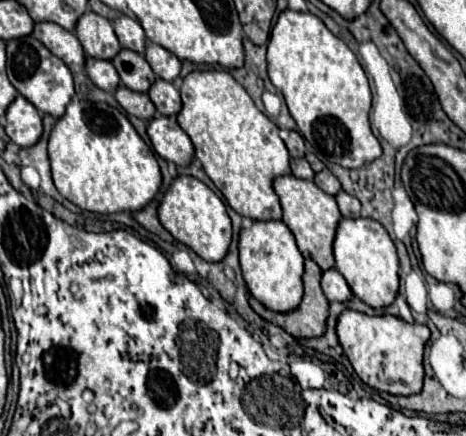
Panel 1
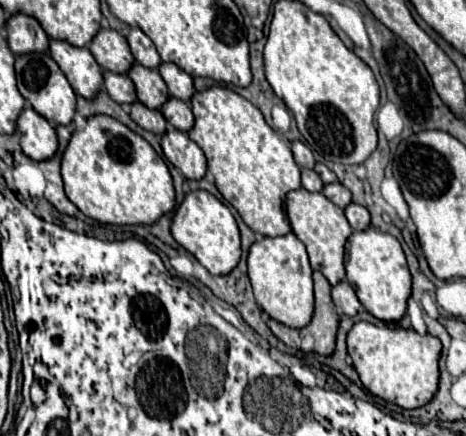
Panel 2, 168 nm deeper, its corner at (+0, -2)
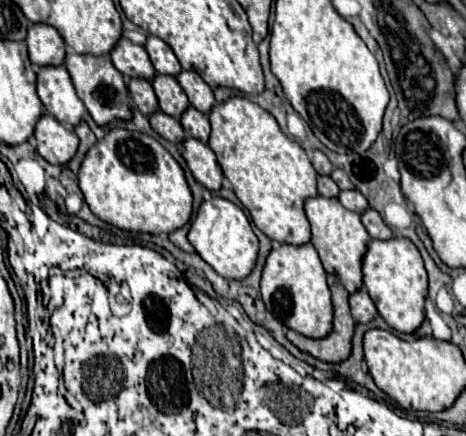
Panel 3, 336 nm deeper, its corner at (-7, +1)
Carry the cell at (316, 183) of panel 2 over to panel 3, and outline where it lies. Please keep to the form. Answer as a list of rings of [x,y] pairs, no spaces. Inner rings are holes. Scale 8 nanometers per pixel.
[[[318,176],[318,192],[324,198],[338,198],[340,188],[334,184],[334,180],[330,176]]]

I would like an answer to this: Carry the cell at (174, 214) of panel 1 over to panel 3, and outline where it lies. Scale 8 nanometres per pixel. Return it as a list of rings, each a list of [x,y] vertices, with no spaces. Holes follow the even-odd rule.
[[[214,196],[212,200],[206,200],[200,206],[196,218],[192,220],[188,240],[196,248],[196,252],[202,256],[202,260],[206,260],[220,276],[228,280],[246,278],[252,272],[252,266],[256,266],[260,246],[258,246],[256,234],[252,232],[248,216],[244,214],[240,206],[220,196]]]

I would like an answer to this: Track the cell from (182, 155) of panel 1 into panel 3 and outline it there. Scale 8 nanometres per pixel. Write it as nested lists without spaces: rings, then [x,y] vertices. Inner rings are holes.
[[[186,138],[184,140],[184,160],[186,160],[192,176],[206,190],[220,190],[222,188],[224,174],[222,174],[222,168],[218,166],[216,156],[208,144],[204,144],[196,138]]]

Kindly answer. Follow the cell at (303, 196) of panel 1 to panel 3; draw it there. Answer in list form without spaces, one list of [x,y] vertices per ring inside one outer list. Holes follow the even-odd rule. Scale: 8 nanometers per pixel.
[[[324,196],[308,198],[304,208],[306,208],[308,222],[312,226],[312,244],[322,258],[324,270],[328,274],[336,274],[336,278],[344,284],[344,288],[350,294],[354,294],[356,290],[362,288],[362,258],[370,242],[370,236],[362,226],[360,216],[340,206],[338,200],[324,198]]]

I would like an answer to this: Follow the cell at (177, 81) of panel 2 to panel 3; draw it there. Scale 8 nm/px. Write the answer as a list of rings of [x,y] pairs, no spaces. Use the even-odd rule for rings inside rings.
[[[184,70],[184,72],[178,74],[176,80],[178,80],[178,84],[184,88],[190,104],[192,104],[196,110],[200,110],[200,112],[210,114],[212,106],[216,104],[212,88],[210,88],[196,72],[186,72],[186,70]]]

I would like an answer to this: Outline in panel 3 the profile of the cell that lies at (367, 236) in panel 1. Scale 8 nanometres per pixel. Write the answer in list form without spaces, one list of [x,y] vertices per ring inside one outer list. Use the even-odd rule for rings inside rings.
[[[408,238],[370,240],[362,264],[364,288],[374,300],[380,316],[396,332],[412,334],[424,322],[424,300],[428,294],[428,274],[418,248]]]

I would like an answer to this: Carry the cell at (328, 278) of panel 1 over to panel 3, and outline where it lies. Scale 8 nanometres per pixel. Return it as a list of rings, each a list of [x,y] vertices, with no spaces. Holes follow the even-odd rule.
[[[360,288],[356,294],[350,296],[350,308],[352,308],[354,320],[360,324],[368,324],[378,314],[372,298],[368,296],[368,292],[364,288]]]

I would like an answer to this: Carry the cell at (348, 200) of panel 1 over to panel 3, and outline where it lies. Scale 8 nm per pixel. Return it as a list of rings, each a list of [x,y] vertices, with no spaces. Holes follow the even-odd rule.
[[[368,208],[364,212],[362,224],[366,226],[370,238],[376,238],[376,240],[390,240],[392,238],[392,230],[386,226],[386,222],[382,220],[382,216],[376,210],[372,210],[372,208]]]

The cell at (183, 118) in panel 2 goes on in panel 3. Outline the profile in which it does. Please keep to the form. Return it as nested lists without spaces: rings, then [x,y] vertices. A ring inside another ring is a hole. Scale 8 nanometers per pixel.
[[[188,108],[182,118],[180,118],[180,124],[184,126],[186,134],[190,134],[192,138],[198,138],[202,142],[208,142],[210,138],[210,122],[208,122],[208,116],[198,112],[196,108]]]

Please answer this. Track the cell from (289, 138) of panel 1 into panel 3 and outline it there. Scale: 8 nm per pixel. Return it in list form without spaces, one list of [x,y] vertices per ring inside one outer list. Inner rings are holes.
[[[316,150],[314,154],[312,154],[312,166],[316,168],[316,172],[318,174],[330,174],[332,172],[332,164],[330,164],[330,160],[320,152],[320,150]]]

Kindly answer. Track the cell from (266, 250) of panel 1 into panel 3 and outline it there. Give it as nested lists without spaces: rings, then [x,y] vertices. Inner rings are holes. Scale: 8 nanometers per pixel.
[[[276,244],[262,272],[262,298],[266,310],[290,330],[308,338],[326,338],[332,330],[332,298],[326,272],[312,244]]]

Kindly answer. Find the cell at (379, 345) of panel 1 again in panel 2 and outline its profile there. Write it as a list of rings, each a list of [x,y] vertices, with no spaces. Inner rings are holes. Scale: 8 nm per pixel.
[[[357,321],[347,333],[347,351],[363,387],[373,395],[397,403],[403,409],[415,409],[433,399],[439,381],[437,361],[441,353],[441,341],[437,337],[429,333],[419,335],[413,329]]]

